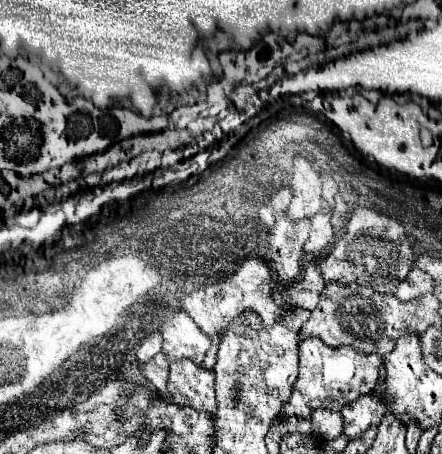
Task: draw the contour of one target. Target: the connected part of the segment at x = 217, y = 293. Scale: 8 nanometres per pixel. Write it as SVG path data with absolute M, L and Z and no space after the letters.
M244 257L242 259L242 267L238 271L234 271L232 275L228 275L226 279L220 279L212 285L194 289L192 293L184 295L180 299L180 309L184 313L188 313L192 317L192 321L212 339L212 345L202 361L202 367L212 371L216 365L216 353L218 353L218 345L220 345L220 335L224 333L224 329L228 327L228 323L238 317L244 311L254 311L256 315L262 317L264 325L274 325L282 313L286 313L288 309L294 309L296 305L284 303L284 305L276 305L272 299L272 285L270 285L270 265L266 265L262 261L262 257Z

